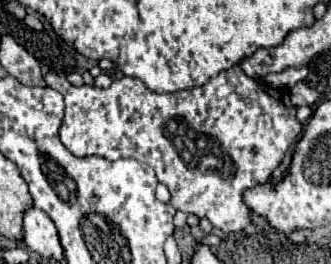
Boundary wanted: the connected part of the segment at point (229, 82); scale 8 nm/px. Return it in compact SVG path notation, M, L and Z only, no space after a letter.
M238 65L222 71L204 87L166 95L150 91L140 79L134 77L114 79L108 89L100 89L90 85L74 87L66 77L48 73L46 85L64 95L66 117L60 127L60 141L72 155L100 155L110 161L132 157L148 163L156 171L158 181L168 187L172 195L170 205L174 209L206 217L224 233L242 231L250 223L252 211L244 203L244 191L270 181L288 147L302 131L302 123L296 119L296 107L292 105L290 95L286 93L284 101L280 91L254 81Z

